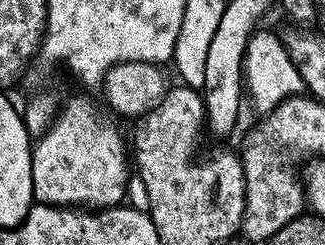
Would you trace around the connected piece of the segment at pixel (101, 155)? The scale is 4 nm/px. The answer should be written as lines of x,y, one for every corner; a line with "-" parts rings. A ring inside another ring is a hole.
83,96
71,97
66,106
44,134
39,136
31,151
31,179
33,198
44,206
60,208
110,208
120,205
129,186
119,186
119,174
129,174
129,158
123,155
125,142
120,132
106,122
106,109
100,102
91,102

